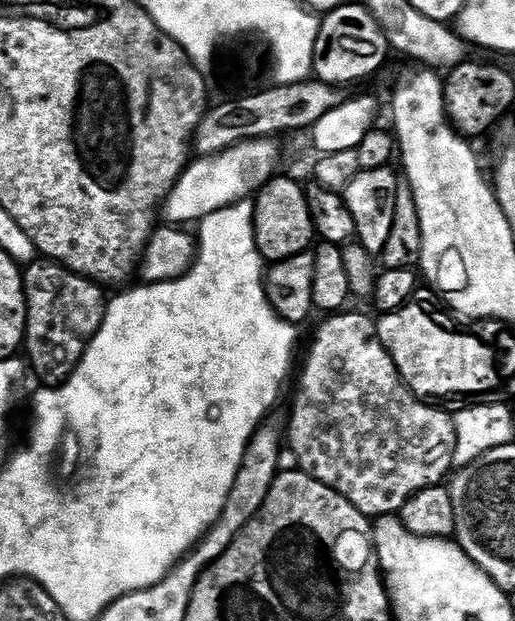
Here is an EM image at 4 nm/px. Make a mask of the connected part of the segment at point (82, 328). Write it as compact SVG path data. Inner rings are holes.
M43 258L23 269L24 301L28 307L28 320L24 324L23 351L28 351L32 372L44 386L59 386L70 379L72 371L104 320L105 289L94 280L77 276L61 264Z

